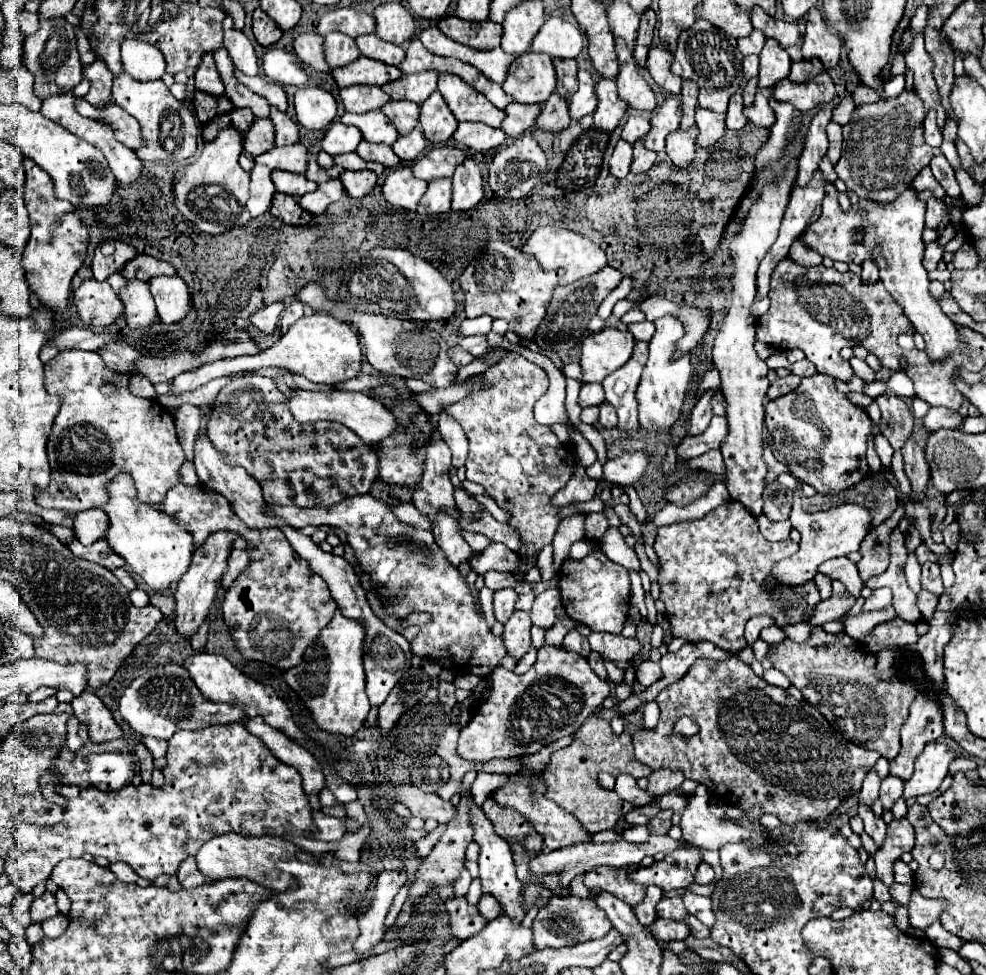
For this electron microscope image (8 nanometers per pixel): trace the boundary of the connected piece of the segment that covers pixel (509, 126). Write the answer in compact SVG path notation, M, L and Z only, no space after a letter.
M510 103L506 109L506 119L502 121L502 129L508 137L520 137L522 133L530 131L540 115L540 105L522 105Z

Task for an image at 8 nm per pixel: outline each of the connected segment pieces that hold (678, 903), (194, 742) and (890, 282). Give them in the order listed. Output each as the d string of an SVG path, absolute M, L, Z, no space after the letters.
M670 897L670 899L662 899L658 903L658 915L664 917L664 919L684 919L688 915L688 911L684 909L684 901L680 897Z
M230 723L230 725L220 725L220 727L206 727L204 731L176 731L176 735L168 741L168 751L166 751L166 767L162 769L164 773L164 785L162 787L152 787L152 785L126 785L122 787L120 791L96 791L96 789L82 789L82 787L76 787L76 785L58 785L56 787L56 793L60 797L66 799L66 807L64 807L64 817L60 823L56 825L38 825L38 823L30 823L30 821L18 821L12 829L14 833L14 839L16 839L16 845L18 849L22 851L22 859L18 863L18 875L22 879L22 883L18 885L18 891L32 891L34 885L38 885L40 881L46 881L52 873L52 869L66 857L82 857L82 855L92 855L92 857L106 857L110 863L116 863L116 861L122 861L122 863L128 863L136 873L138 877L144 877L144 879L150 879L154 881L156 877L160 875L176 875L180 863L190 857L190 855L196 855L196 851L208 841L212 839L214 835L224 835L224 833L238 833L238 835L244 835L244 837L256 837L256 835L276 835L276 837L284 837L284 835L294 835L294 837L308 837L312 835L312 807L308 803L308 797L302 789L302 779L300 775L294 771L294 767L290 765L284 765L282 761L278 761L270 751L268 747L252 733L248 733L244 729L242 723Z
M826 183L826 197L822 205L822 215L814 221L802 235L804 247L830 257L832 261L846 261L862 265L864 261L874 261L880 269L880 279L888 293L904 307L910 323L926 341L926 353L930 359L942 359L960 347L956 325L944 315L938 301L928 293L928 271L922 265L924 259L924 201L918 199L914 187L904 189L894 201L878 203L872 199L858 199L852 211L842 211L838 203L838 189L834 183Z

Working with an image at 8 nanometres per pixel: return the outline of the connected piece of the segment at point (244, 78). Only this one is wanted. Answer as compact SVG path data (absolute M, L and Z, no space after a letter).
M236 69L234 73L236 73L236 79L238 79L240 83L244 83L250 91L262 95L264 99L268 99L270 105L278 107L280 111L286 111L286 107L288 107L288 99L286 99L284 89L282 89L278 83L272 83L272 81L260 77L260 75L256 75L256 77L248 77L248 75L244 75L240 69Z

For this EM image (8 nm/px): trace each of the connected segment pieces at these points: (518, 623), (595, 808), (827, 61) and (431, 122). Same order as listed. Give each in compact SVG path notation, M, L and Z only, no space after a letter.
M514 611L508 623L504 625L504 645L512 659L520 661L530 649L530 615L526 611Z
M594 715L584 721L584 725L578 729L576 739L570 747L558 749L550 757L550 765L542 771L542 779L546 785L546 797L552 799L556 805L560 805L566 811L572 811L580 823L590 831L606 831L614 829L616 821L630 813L634 805L622 801L614 791L604 791L598 785L598 773L606 771L612 775L628 773L636 779L648 777L652 773L650 767L644 767L634 759L634 747L630 735L614 735L608 721L596 719Z
M814 7L808 11L808 23L806 23L806 35L802 43L802 55L804 59L820 59L824 69L836 67L840 59L840 37L828 27L822 13Z
M438 91L420 105L420 127L430 143L444 143L456 131L458 121Z

